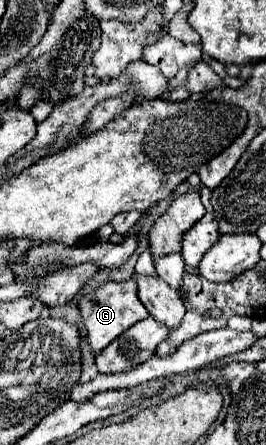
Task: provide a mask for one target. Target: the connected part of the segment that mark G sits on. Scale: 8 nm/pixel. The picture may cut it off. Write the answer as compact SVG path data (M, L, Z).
M127 279L121 283L109 281L105 285L101 285L97 291L91 291L89 295L81 297L79 311L81 311L83 323L87 329L87 337L89 337L89 343L91 343L91 349L95 355L101 353L113 339L117 339L131 325L149 317L149 311L145 311L143 303L137 297L137 283L133 279Z

